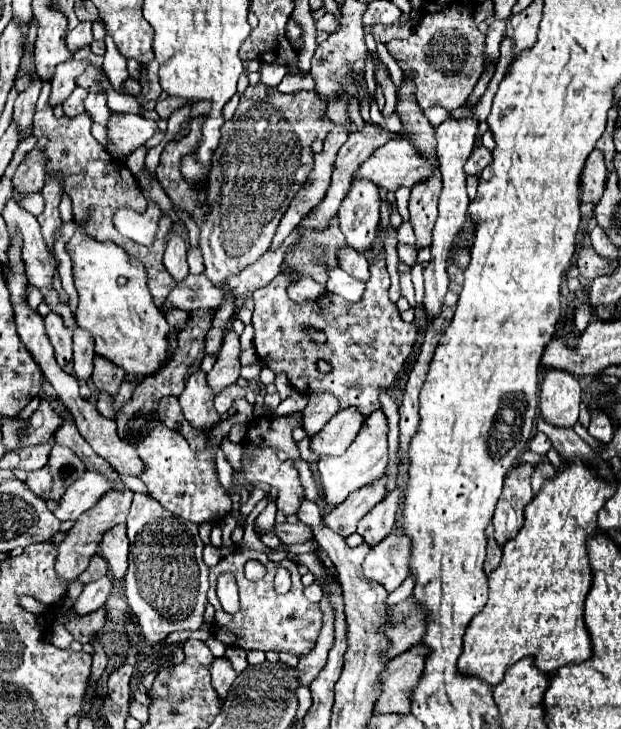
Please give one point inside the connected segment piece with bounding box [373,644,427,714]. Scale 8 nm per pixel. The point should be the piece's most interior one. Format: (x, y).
(402, 673)

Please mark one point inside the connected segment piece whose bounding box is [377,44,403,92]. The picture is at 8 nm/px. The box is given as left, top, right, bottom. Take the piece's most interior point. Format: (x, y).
(396, 75)

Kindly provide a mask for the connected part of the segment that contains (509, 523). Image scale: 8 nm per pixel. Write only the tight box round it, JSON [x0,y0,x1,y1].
[493,464,533,546]

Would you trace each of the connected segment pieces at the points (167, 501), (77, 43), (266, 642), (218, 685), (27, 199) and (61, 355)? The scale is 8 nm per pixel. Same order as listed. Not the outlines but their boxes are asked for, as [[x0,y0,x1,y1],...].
[[135,424,233,525],[67,22,93,53],[209,550,323,656],[209,656,235,706],[19,194,43,216],[45,312,73,366]]

